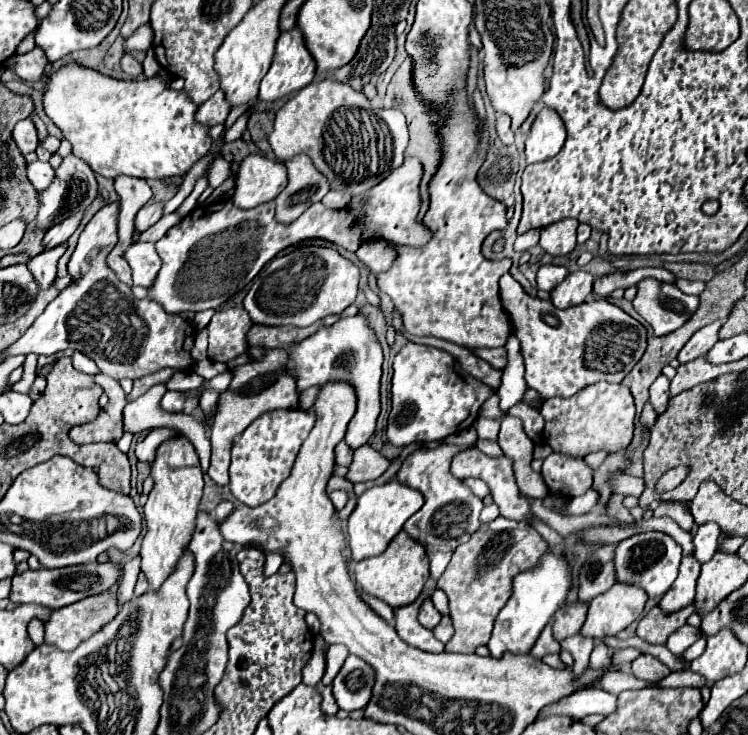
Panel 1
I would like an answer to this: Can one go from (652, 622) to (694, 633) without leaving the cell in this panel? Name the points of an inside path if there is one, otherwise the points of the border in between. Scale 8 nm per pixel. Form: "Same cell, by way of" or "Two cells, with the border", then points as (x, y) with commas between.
Two cells, with the border (666, 645), (668, 638), (674, 632), (676, 632), (678, 628), (687, 625)

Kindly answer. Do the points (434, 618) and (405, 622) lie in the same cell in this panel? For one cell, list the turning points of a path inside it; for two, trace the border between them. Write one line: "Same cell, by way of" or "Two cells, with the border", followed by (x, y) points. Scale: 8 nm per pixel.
Two cells, with the border (431, 597), (427, 597), (421, 603), (420, 609), (418, 610), (418, 622), (420, 622), (420, 624), (424, 626), (424, 628), (432, 630)

